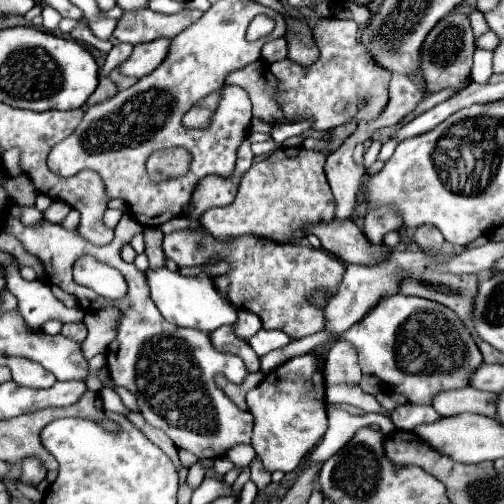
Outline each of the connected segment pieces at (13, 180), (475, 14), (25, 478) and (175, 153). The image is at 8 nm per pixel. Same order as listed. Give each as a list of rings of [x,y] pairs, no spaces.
[[[21,173],[19,176],[5,178],[3,188],[9,194],[9,198],[15,200],[19,206],[33,206],[35,204],[37,190],[26,174]]]
[[[473,10],[473,12],[469,14],[469,20],[471,20],[471,26],[473,26],[475,38],[479,38],[479,36],[485,34],[485,32],[489,32],[490,28],[486,23],[485,16],[483,16],[479,10]]]
[[[27,456],[27,458],[23,460],[21,482],[35,486],[35,484],[39,484],[39,482],[45,478],[45,474],[47,474],[47,470],[45,470],[45,466],[41,464],[39,458],[35,458],[35,456]]]
[[[169,148],[169,150],[157,150],[147,160],[147,172],[151,180],[167,180],[183,176],[189,170],[191,154],[185,148]]]

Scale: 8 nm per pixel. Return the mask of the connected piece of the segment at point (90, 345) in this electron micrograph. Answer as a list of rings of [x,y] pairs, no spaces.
[[[107,306],[99,312],[87,312],[85,314],[85,326],[89,330],[87,340],[81,344],[83,346],[83,354],[87,356],[87,360],[91,360],[95,354],[105,352],[107,346],[115,340],[115,330],[117,330],[117,320],[119,320],[119,310],[115,306]]]

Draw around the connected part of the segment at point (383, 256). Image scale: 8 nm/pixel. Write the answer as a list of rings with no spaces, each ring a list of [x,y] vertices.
[[[333,220],[327,224],[311,226],[307,228],[307,234],[315,234],[327,252],[341,258],[347,264],[375,266],[387,262],[391,256],[391,250],[383,248],[383,244],[371,244],[353,220]]]

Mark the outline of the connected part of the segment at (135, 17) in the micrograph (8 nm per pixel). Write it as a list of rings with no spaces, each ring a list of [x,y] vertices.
[[[143,10],[143,12],[125,12],[111,34],[113,44],[141,44],[141,42],[151,42],[161,36],[173,38],[181,34],[185,28],[189,28],[193,22],[197,22],[203,16],[201,10],[181,10],[177,14],[161,14],[153,10]]]

